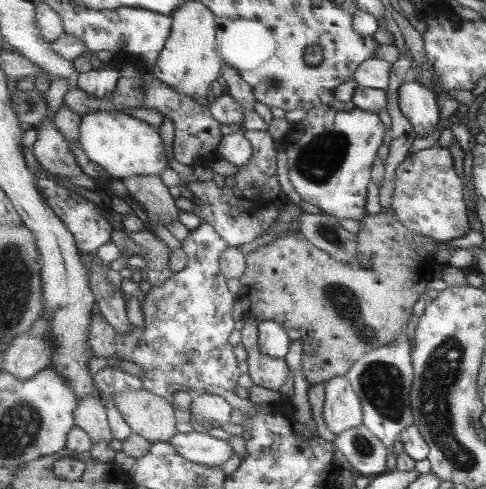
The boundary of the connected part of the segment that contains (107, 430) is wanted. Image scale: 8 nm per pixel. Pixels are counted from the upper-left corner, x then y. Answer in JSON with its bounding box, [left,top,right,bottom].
[75,394,113,444]

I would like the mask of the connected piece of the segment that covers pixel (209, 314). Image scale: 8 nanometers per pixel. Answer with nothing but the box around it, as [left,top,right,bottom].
[89,221,241,400]

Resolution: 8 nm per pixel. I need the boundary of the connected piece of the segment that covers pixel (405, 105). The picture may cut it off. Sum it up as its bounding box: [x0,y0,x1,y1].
[399,79,439,134]

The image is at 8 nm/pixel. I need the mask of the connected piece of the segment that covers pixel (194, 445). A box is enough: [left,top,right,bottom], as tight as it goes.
[170,432,235,466]

